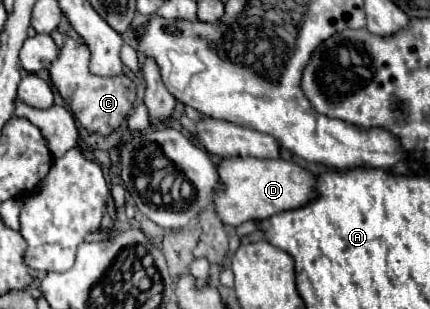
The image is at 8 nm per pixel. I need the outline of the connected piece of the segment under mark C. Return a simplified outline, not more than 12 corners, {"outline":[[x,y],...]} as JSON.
{"outline":[[71,37],[49,77],[77,123],[113,133],[135,103],[127,75],[97,77]]}

